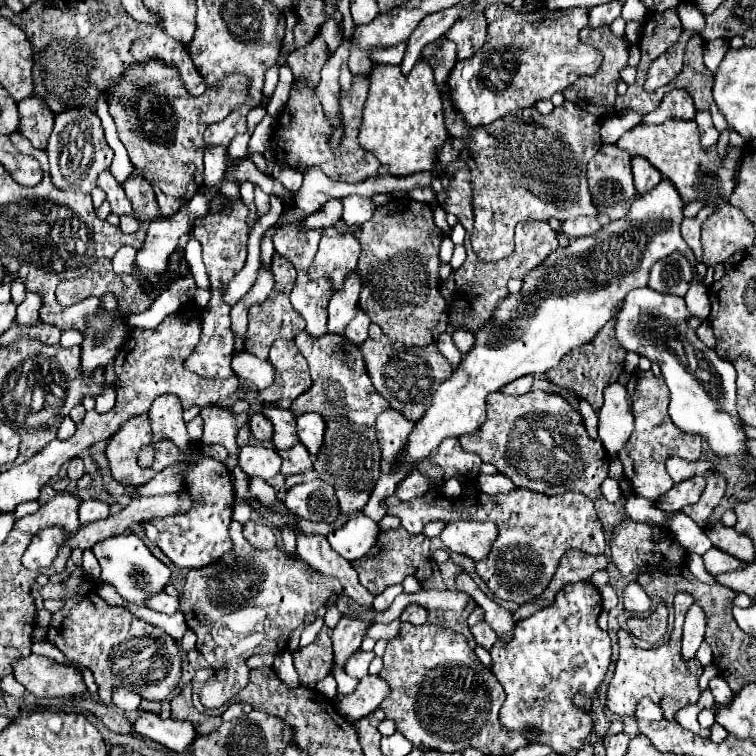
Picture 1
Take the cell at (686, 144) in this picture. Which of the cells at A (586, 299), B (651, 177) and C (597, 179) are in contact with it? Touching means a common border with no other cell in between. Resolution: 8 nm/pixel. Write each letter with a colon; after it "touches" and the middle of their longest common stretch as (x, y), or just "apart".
A: touches (675, 189)
B: touches (651, 164)
C: touches (624, 150)

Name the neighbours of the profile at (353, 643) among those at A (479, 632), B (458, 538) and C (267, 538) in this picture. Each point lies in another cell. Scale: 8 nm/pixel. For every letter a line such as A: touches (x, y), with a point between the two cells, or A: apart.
A: apart
B: apart
C: apart

